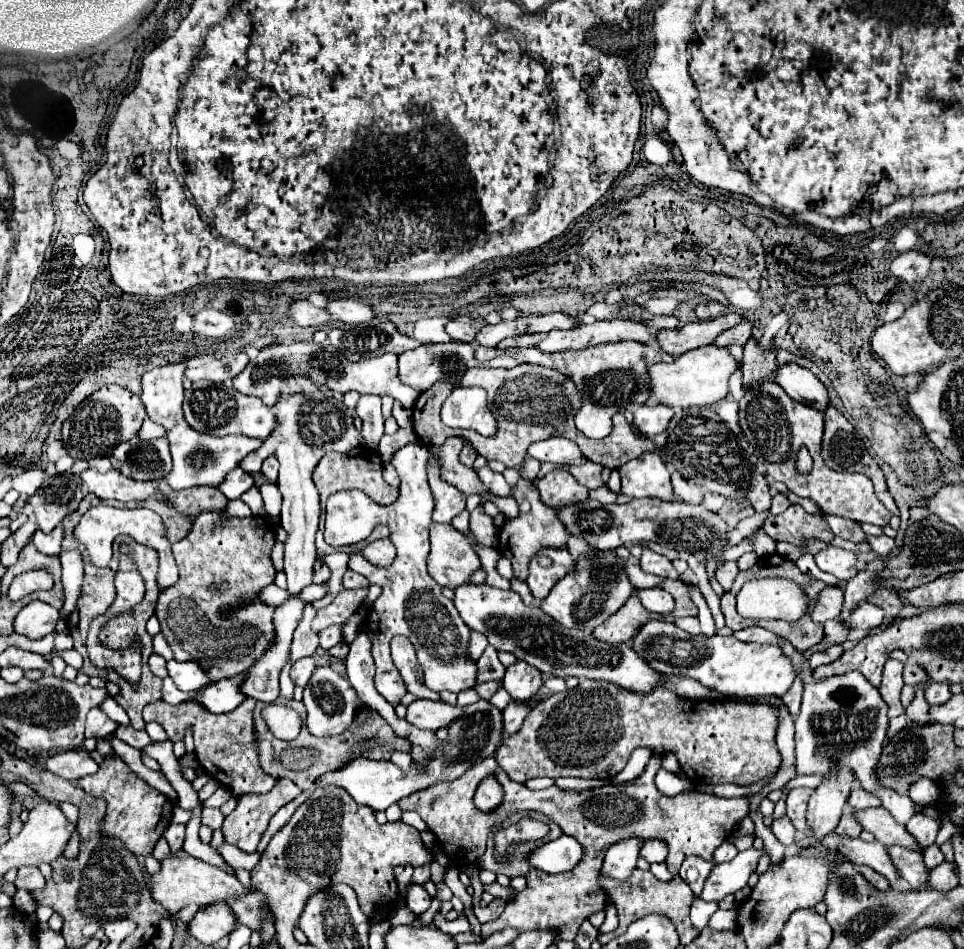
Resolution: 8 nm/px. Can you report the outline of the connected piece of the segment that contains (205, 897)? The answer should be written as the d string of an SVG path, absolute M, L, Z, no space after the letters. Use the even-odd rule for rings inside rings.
M178 850L178 852L172 852L170 856L166 856L160 862L160 870L150 876L148 884L150 884L152 900L162 904L170 916L174 916L180 908L184 908L192 902L198 906L210 906L214 902L226 900L228 896L240 896L246 892L246 888L238 882L236 876L230 876L224 870L206 864L206 862L190 856L184 850Z

